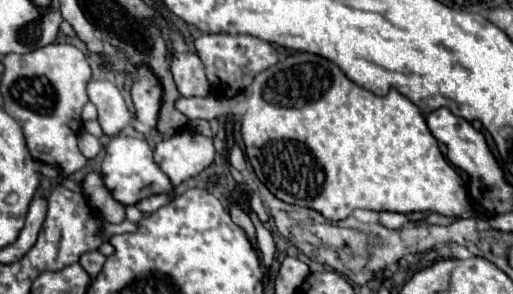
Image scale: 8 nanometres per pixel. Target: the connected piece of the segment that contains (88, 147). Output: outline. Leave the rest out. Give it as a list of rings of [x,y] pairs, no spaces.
[[[80,132],[80,134],[78,134],[78,148],[80,148],[80,152],[90,160],[90,158],[94,158],[94,156],[100,152],[100,140],[94,138],[94,136],[88,134],[88,132]]]

